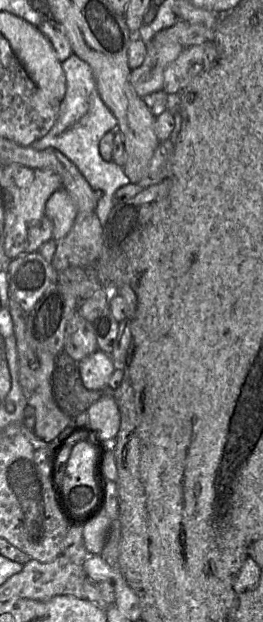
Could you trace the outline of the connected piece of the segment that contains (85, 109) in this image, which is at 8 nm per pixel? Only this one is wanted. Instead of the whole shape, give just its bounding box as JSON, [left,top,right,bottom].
[31,53,130,227]

